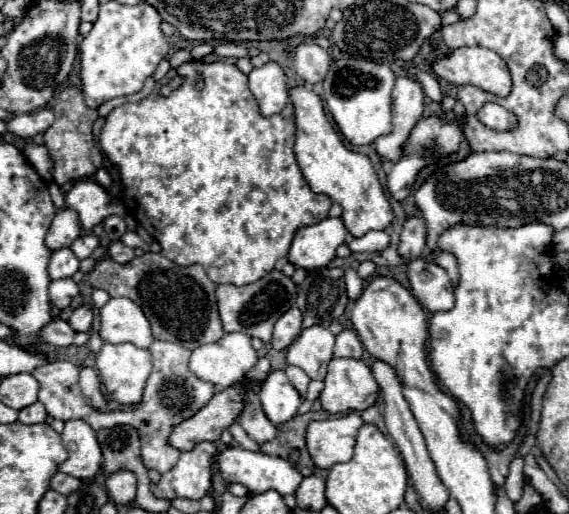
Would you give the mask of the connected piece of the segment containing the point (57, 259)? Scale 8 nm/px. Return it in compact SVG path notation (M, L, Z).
M61 249L61 251L53 251L51 261L49 261L49 277L55 279L63 279L63 277L73 277L73 273L79 269L79 259L73 255L71 249Z

